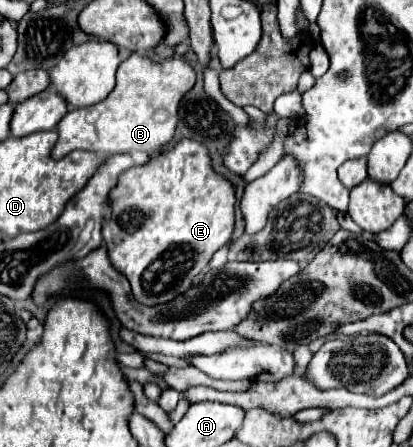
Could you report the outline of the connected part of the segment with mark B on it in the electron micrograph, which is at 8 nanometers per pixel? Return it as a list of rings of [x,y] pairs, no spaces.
[[[131,53],[117,69],[115,89],[91,107],[71,109],[59,123],[59,139],[51,149],[53,159],[61,159],[75,149],[115,155],[127,153],[137,165],[145,164],[153,153],[173,138],[177,125],[177,109],[183,93],[195,85],[195,71],[183,59],[167,59],[155,63],[145,55]]]

